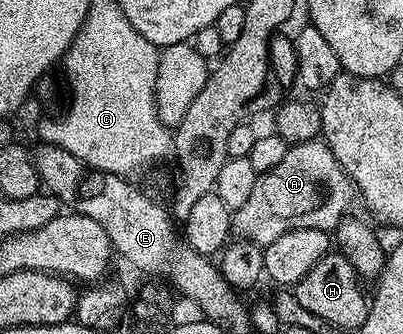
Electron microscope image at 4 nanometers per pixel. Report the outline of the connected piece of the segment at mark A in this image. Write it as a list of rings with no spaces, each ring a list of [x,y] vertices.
[[[320,138],[303,141],[301,144],[290,146],[287,157],[275,165],[267,173],[257,176],[255,189],[251,197],[243,205],[243,209],[232,212],[232,234],[239,239],[246,239],[258,243],[264,248],[269,243],[274,243],[283,233],[291,229],[319,229],[330,233],[336,232],[341,220],[350,214],[349,206],[355,203],[355,188],[349,175],[339,161],[335,161],[335,153],[331,153],[328,143]]]

